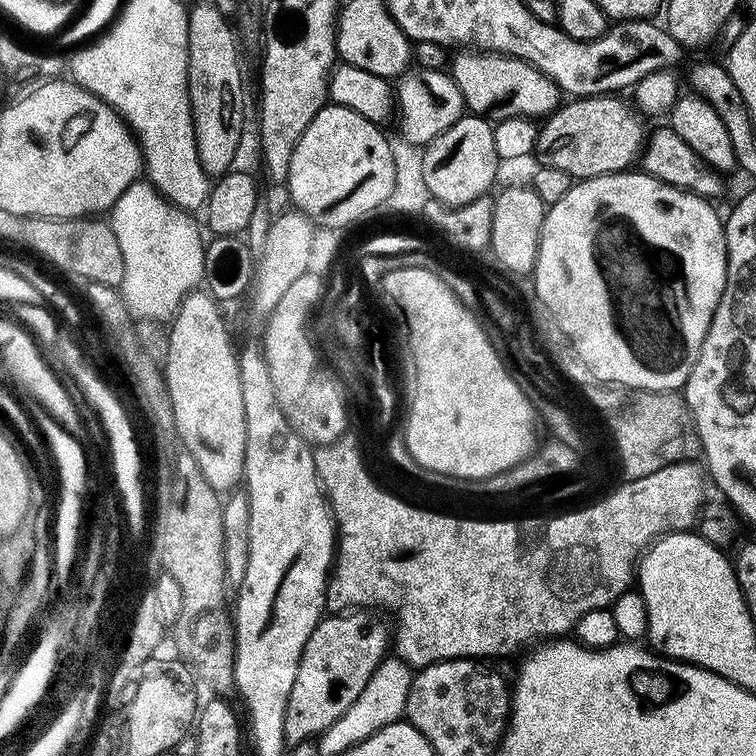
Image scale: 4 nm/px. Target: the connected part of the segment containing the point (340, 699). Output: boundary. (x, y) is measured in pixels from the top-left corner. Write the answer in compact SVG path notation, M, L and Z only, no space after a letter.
M348 610L343 614L328 614L316 625L310 634L306 646L302 650L302 658L298 662L298 678L294 678L294 687L290 690L290 698L286 702L286 718L284 719L284 739L289 745L302 743L306 738L319 737L350 706L354 706L354 698L362 694L366 682L378 670L378 666L390 652L390 624L387 619L379 620L372 610Z

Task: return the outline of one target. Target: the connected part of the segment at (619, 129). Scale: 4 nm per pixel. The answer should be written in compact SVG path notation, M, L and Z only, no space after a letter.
M609 94L607 96L581 96L579 98L569 99L567 102L561 103L560 107L543 121L544 125L539 125L536 138L534 141L534 156L535 159L540 159L539 163L546 168L553 168L554 170L566 170L566 174L570 174L574 178L587 178L589 176L605 176L607 172L623 172L631 169L632 164L637 163L638 157L641 155L642 149L646 143L646 131L644 132L645 121L634 111L633 105L627 100L620 100L619 95Z

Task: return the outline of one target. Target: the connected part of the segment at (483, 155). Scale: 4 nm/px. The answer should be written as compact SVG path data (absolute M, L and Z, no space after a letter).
M465 114L458 122L454 122L454 126L450 126L445 132L438 134L438 138L430 141L423 149L424 157L420 160L420 176L424 179L427 195L438 203L447 205L448 208L464 207L480 196L489 195L493 191L492 183L496 180L496 171L502 167L502 161L494 142L495 133L493 121L483 116Z

